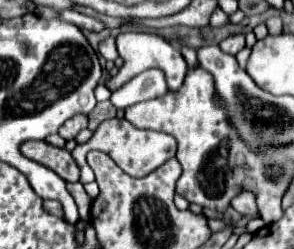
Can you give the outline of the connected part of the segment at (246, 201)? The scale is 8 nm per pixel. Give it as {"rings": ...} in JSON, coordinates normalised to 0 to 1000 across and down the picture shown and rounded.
{"rings":[[[823,767],[823,775],[796,799],[789,831],[796,831],[810,855],[823,855],[823,863],[850,863],[850,871],[871,871],[871,863],[878,863],[878,831],[871,831],[871,807],[864,807],[864,791],[850,783],[850,767]]]}

